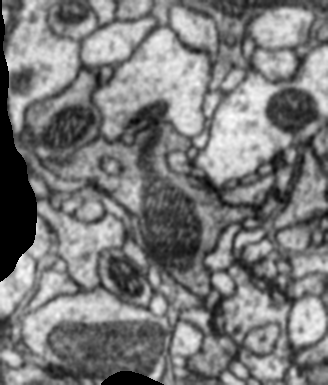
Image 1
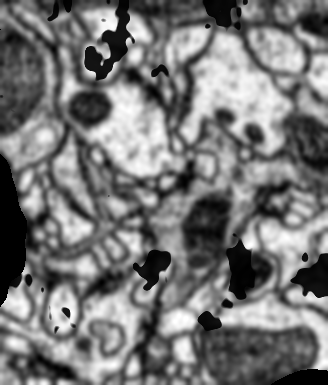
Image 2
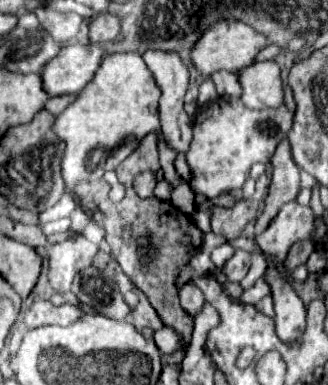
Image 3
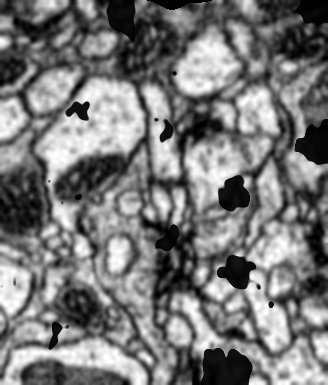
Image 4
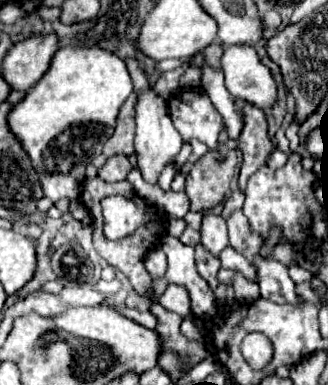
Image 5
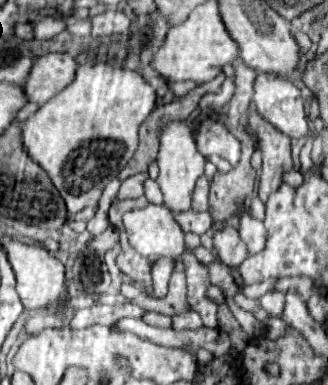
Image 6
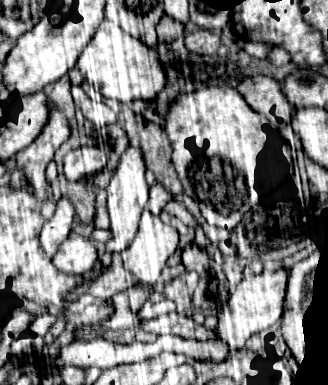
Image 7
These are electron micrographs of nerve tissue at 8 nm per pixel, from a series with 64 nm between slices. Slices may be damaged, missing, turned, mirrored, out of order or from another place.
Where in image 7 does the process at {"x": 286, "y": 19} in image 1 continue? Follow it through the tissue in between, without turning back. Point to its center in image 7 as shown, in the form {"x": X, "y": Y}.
{"x": 122, "y": 69}

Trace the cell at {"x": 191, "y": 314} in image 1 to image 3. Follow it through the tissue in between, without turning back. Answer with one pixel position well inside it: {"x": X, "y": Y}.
{"x": 169, "y": 341}

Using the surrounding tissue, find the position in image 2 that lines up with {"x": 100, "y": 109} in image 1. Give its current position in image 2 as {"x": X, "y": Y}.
{"x": 280, "y": 117}

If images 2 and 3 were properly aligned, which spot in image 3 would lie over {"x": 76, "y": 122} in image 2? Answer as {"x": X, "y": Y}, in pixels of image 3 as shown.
{"x": 278, "y": 142}

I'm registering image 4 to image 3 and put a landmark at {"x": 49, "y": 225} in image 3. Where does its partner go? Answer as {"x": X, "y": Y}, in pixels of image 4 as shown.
{"x": 36, "y": 243}

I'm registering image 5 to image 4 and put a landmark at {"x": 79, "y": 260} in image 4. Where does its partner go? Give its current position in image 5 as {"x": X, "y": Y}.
{"x": 73, "y": 227}

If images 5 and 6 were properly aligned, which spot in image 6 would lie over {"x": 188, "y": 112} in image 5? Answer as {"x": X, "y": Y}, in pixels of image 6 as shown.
{"x": 213, "y": 132}

